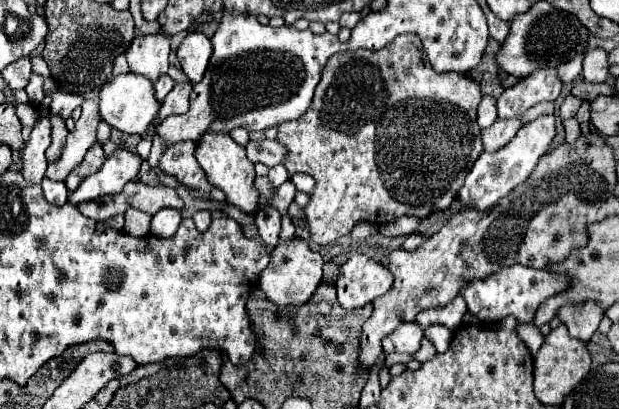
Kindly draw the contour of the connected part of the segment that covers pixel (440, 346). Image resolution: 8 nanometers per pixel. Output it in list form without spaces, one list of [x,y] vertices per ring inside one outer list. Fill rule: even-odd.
[[[435,323],[435,325],[427,327],[424,331],[424,337],[431,341],[434,346],[437,346],[438,352],[444,352],[445,349],[449,349],[453,333],[453,329]]]

